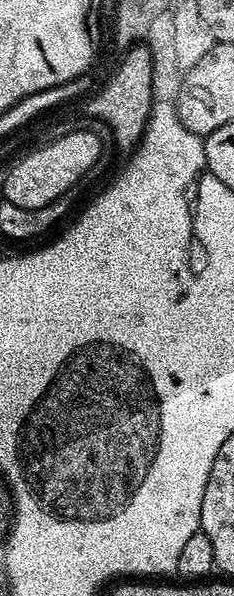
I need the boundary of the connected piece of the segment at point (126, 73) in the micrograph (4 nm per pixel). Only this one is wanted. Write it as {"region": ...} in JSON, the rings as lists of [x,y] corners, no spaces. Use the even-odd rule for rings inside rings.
{"region":[[[134,46],[122,53],[123,61],[116,68],[111,76],[111,81],[104,83],[101,87],[101,94],[95,100],[93,110],[111,122],[115,130],[117,141],[114,144],[124,154],[130,154],[139,146],[143,133],[147,130],[147,120],[151,116],[151,106],[155,92],[155,79],[157,73],[155,64],[151,60],[151,50],[147,46]]]}

